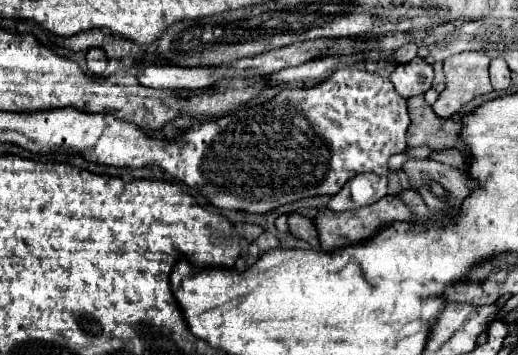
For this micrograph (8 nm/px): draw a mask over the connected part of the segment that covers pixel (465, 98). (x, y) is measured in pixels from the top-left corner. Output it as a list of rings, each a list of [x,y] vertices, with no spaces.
[[[462,52],[450,56],[444,62],[446,88],[440,92],[438,100],[432,104],[434,112],[442,118],[448,118],[470,102],[474,96],[492,92],[488,76],[490,58],[480,52]]]

